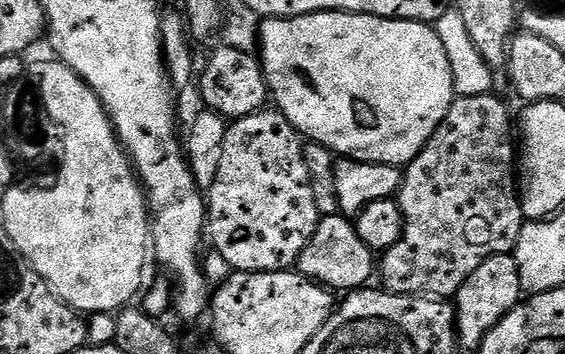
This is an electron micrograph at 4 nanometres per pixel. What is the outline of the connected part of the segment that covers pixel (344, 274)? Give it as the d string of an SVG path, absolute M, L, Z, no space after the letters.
M340 214L323 216L318 219L315 234L311 234L307 246L303 246L295 268L308 280L314 280L334 293L348 294L366 287L372 276L374 279L375 253L363 238L359 238L356 223L350 217Z

